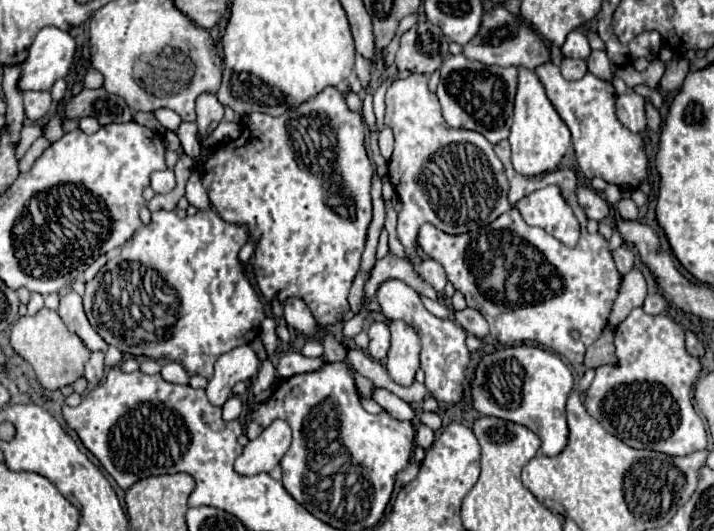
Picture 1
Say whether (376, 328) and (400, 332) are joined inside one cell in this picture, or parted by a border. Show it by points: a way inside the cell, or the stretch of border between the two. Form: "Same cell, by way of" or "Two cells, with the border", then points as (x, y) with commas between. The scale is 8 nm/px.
Two cells, with the border (383, 362), (386, 361), (386, 357), (388, 356), (388, 351), (390, 348), (390, 330), (388, 327), (388, 322)

